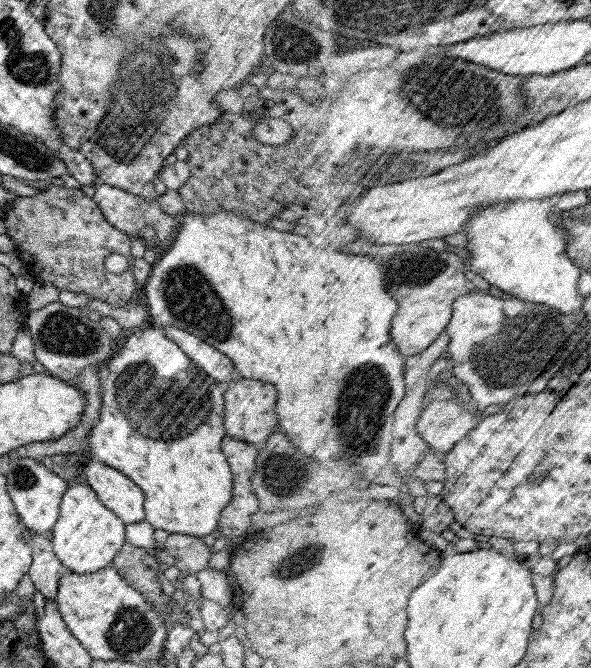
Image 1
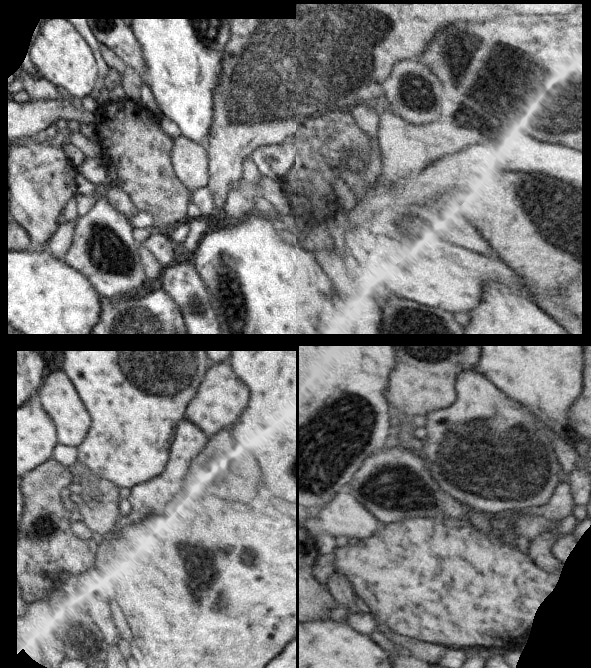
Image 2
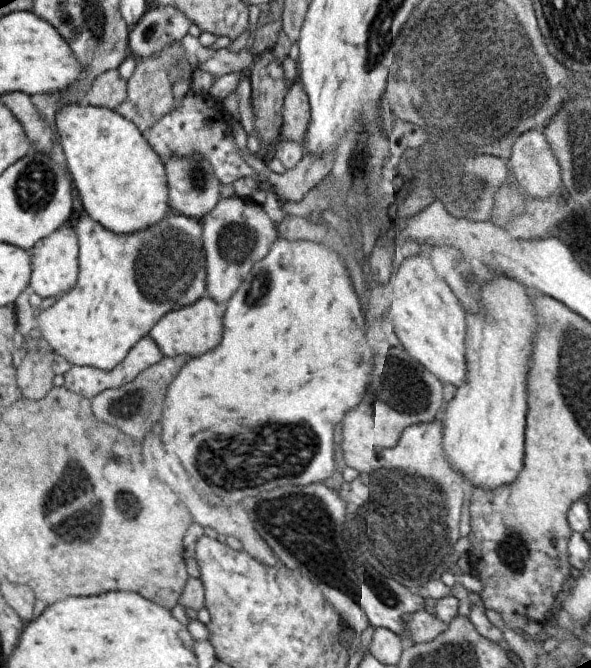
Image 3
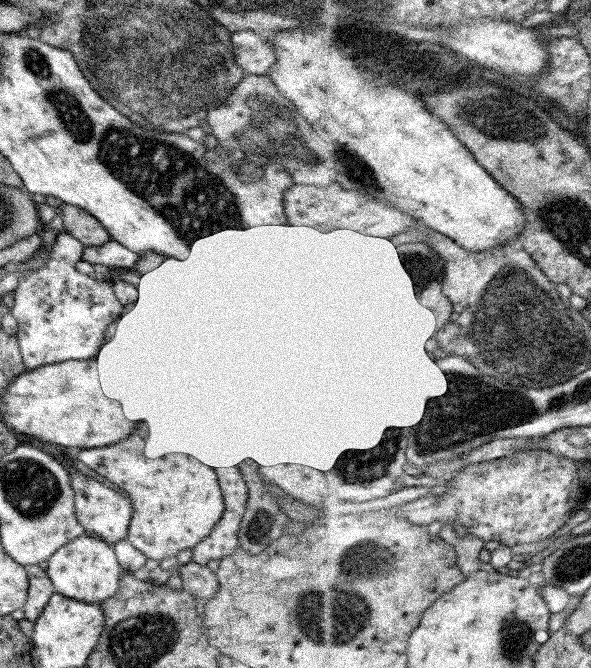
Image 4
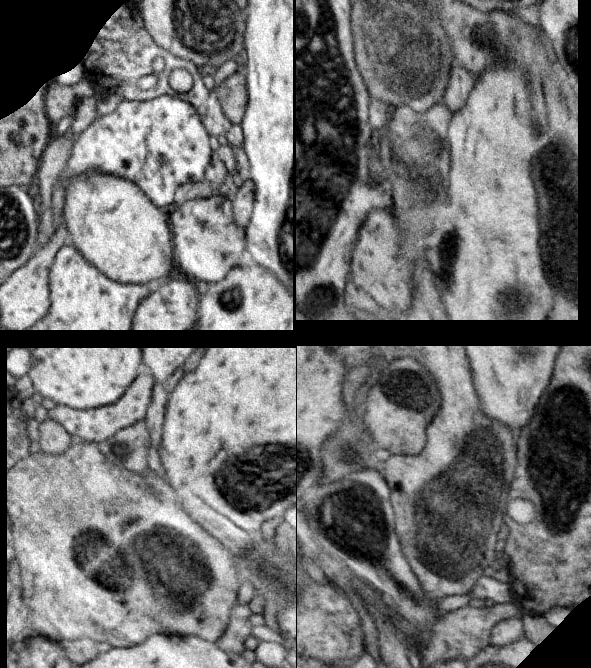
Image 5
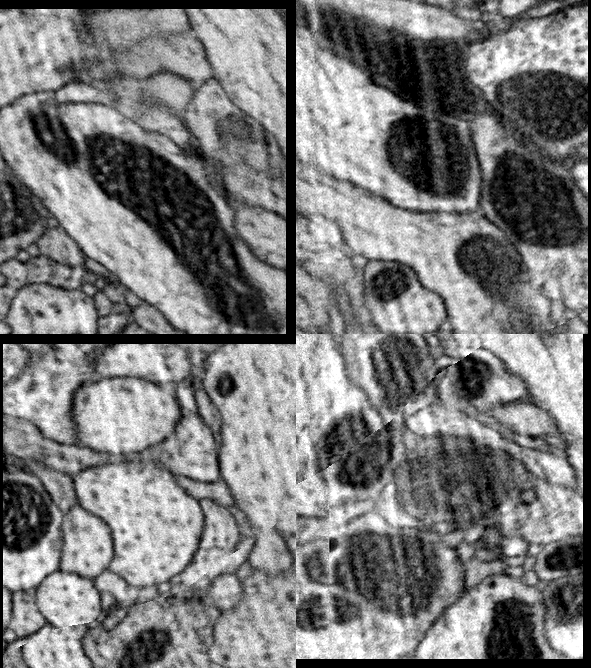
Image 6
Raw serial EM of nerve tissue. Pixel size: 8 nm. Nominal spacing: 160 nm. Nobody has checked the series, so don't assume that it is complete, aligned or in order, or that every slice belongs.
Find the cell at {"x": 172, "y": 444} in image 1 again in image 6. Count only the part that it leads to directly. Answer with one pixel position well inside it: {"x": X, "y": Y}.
{"x": 157, "y": 527}

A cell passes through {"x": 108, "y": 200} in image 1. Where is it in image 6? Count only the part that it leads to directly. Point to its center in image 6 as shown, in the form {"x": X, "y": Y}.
{"x": 56, "y": 243}

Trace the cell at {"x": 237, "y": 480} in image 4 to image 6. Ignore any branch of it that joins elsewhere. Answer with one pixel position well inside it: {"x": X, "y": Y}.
{"x": 221, "y": 540}

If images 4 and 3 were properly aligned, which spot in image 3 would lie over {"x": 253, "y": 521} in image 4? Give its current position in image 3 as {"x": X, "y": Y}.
{"x": 111, "y": 401}

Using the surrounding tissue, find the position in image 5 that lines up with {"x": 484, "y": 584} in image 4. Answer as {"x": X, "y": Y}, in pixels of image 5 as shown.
{"x": 232, "y": 653}

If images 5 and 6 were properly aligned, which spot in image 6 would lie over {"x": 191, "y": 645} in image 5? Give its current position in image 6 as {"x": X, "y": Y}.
{"x": 453, "y": 596}

